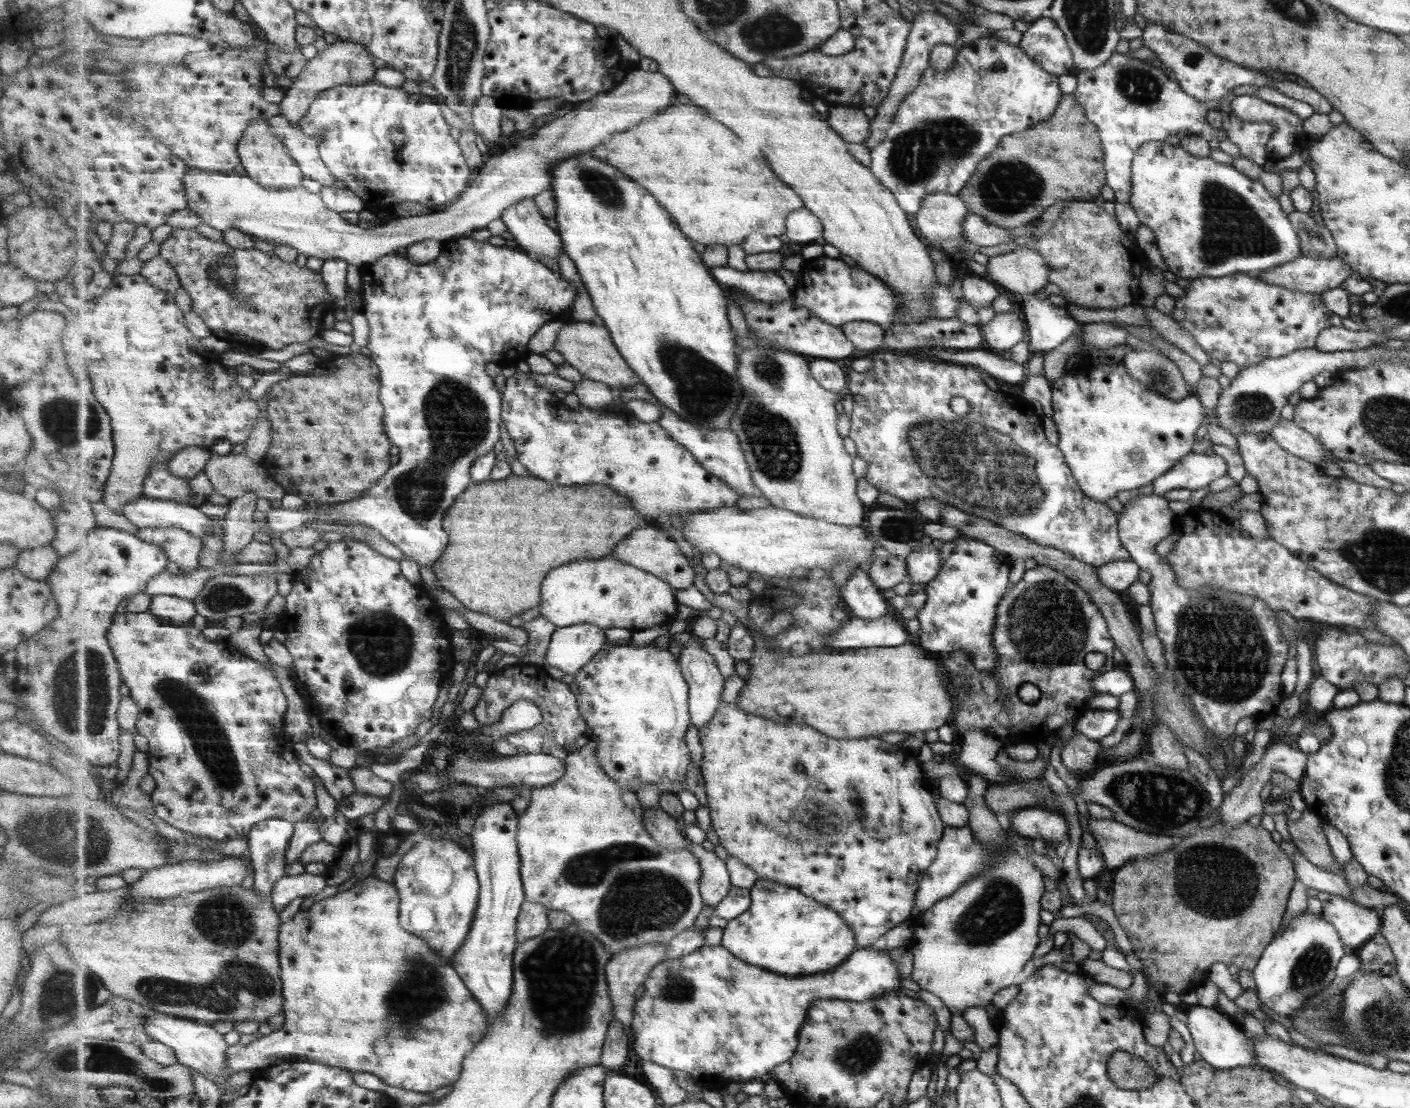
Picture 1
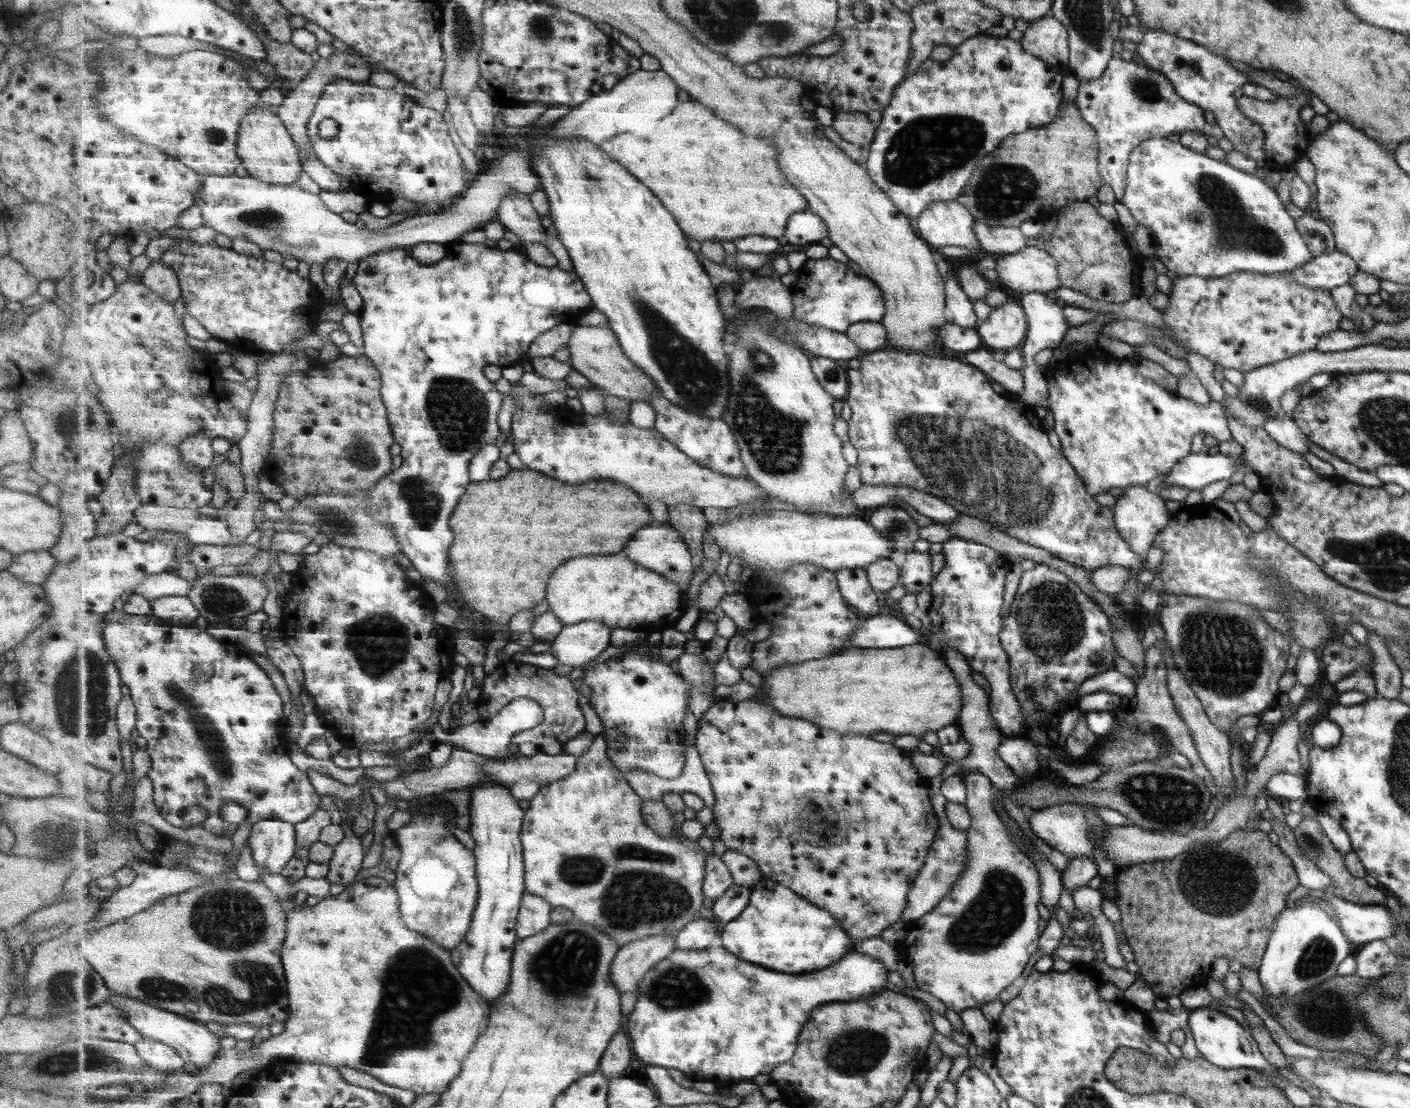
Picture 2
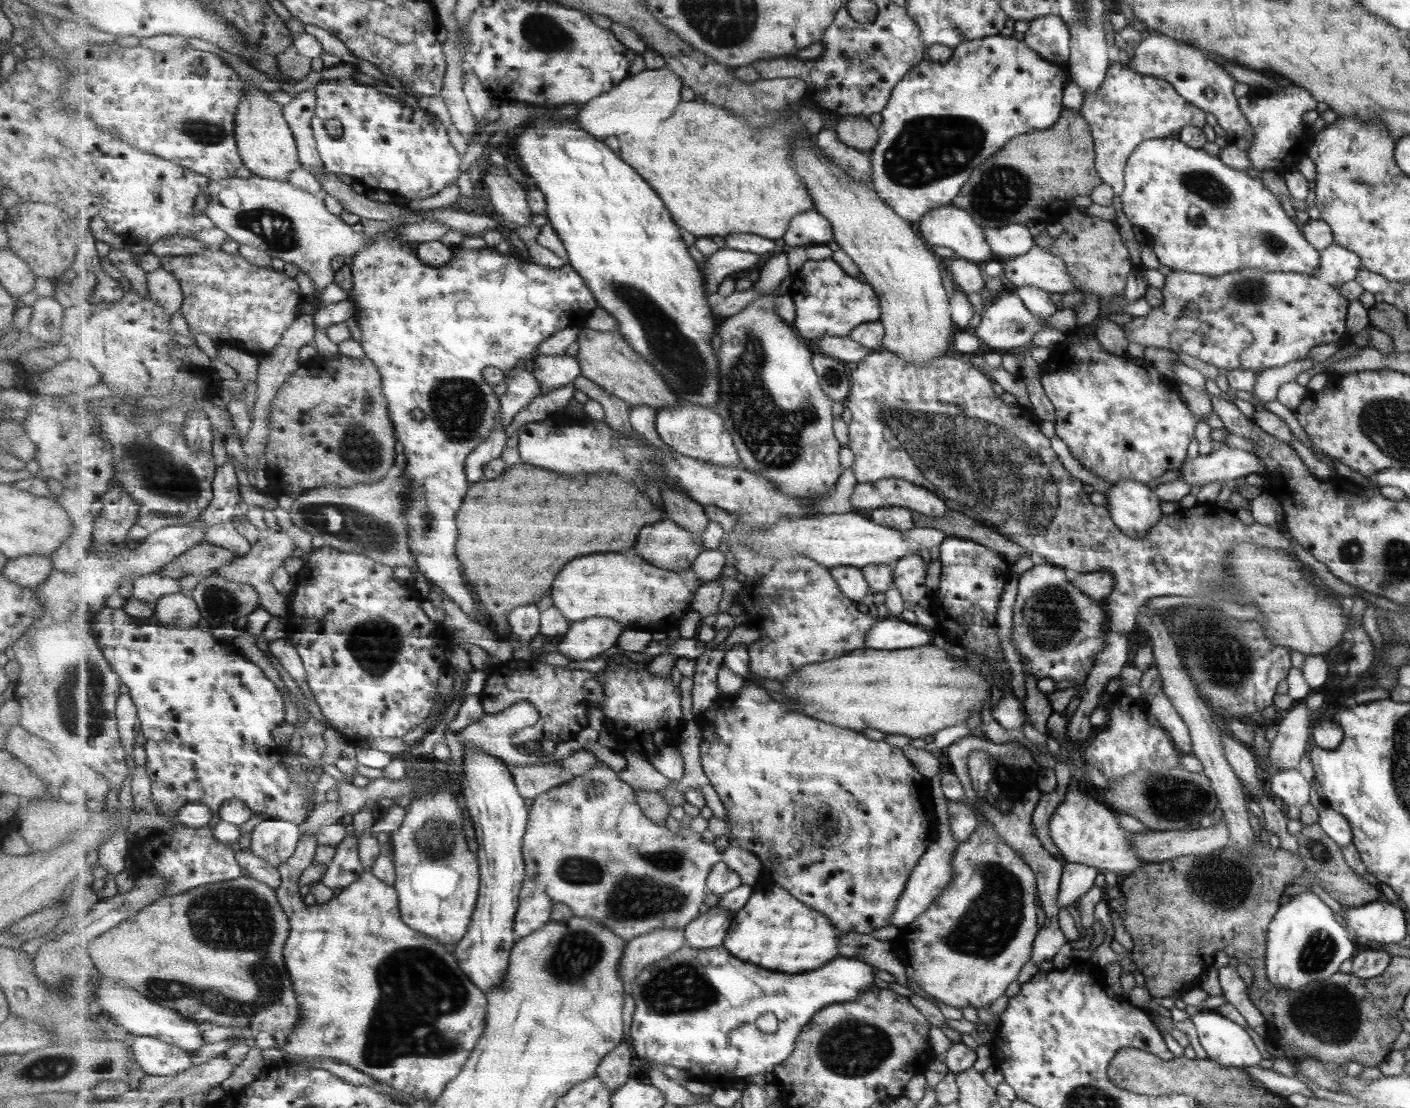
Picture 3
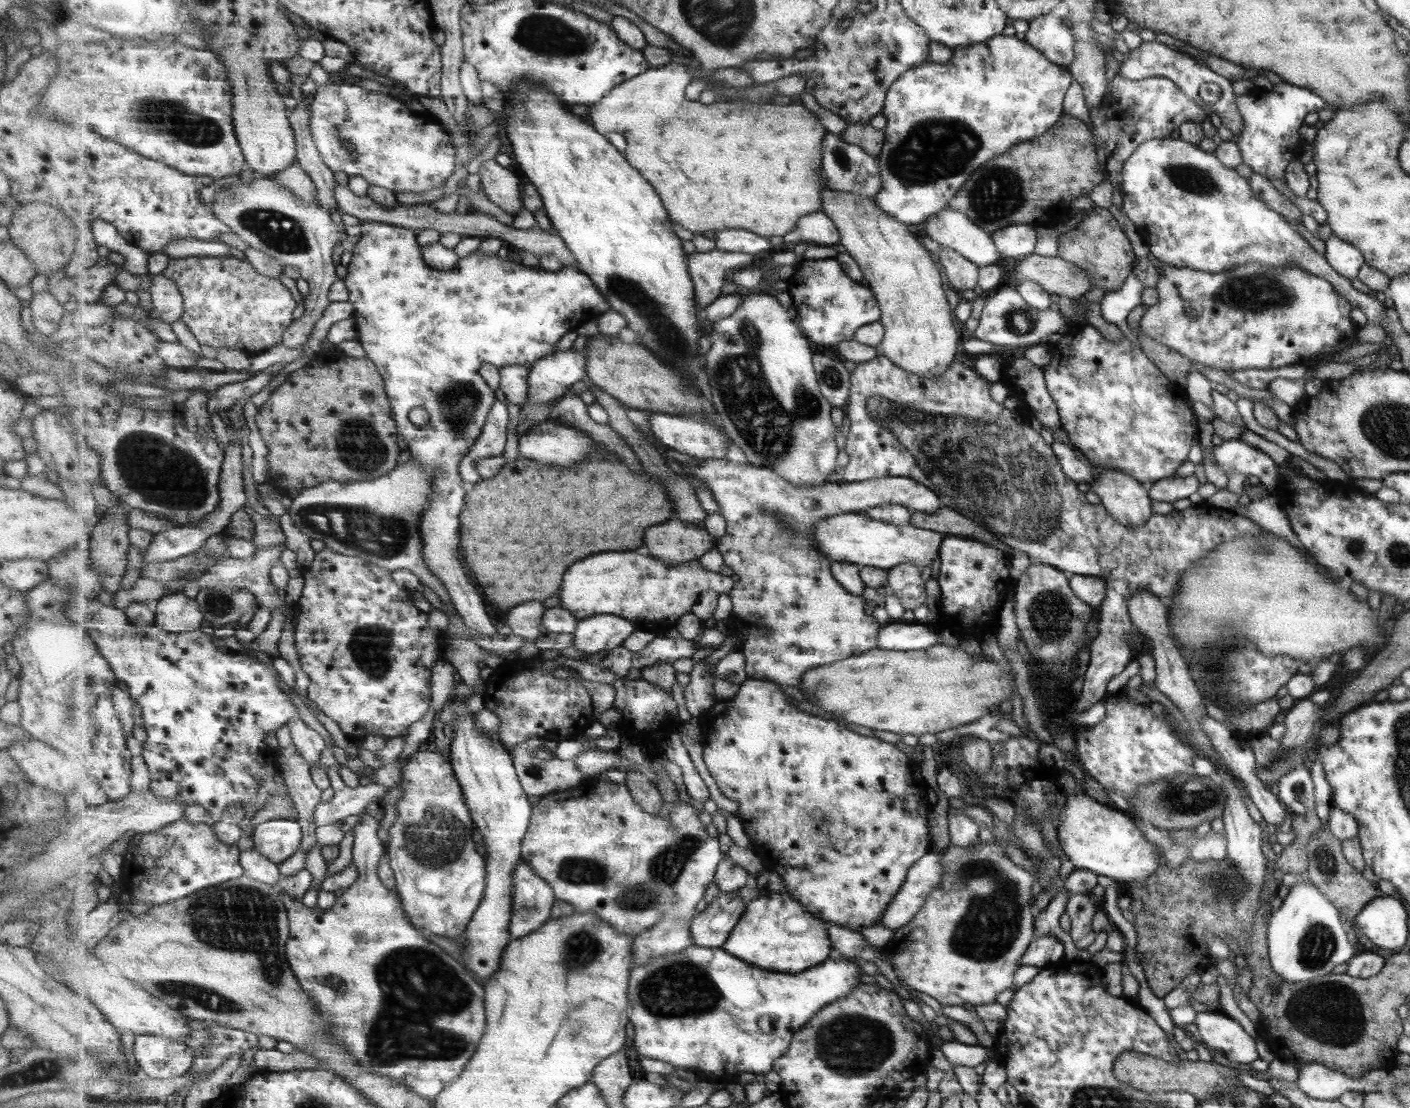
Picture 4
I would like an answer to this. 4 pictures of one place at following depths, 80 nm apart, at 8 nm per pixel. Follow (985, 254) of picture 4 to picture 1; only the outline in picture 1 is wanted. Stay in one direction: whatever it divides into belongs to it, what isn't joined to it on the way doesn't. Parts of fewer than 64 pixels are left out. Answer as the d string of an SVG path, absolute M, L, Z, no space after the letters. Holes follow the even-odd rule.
M933 192L931 196L925 196L922 206L914 215L914 227L921 234L922 239L937 248L940 243L953 240L964 240L963 231L961 231L961 222L965 220L964 216L968 210L957 195L947 195L945 192Z

